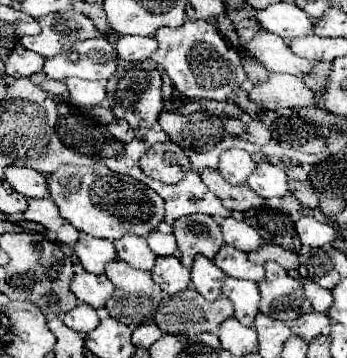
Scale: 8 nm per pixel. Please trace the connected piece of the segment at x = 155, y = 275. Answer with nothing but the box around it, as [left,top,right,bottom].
[150,256,190,294]

